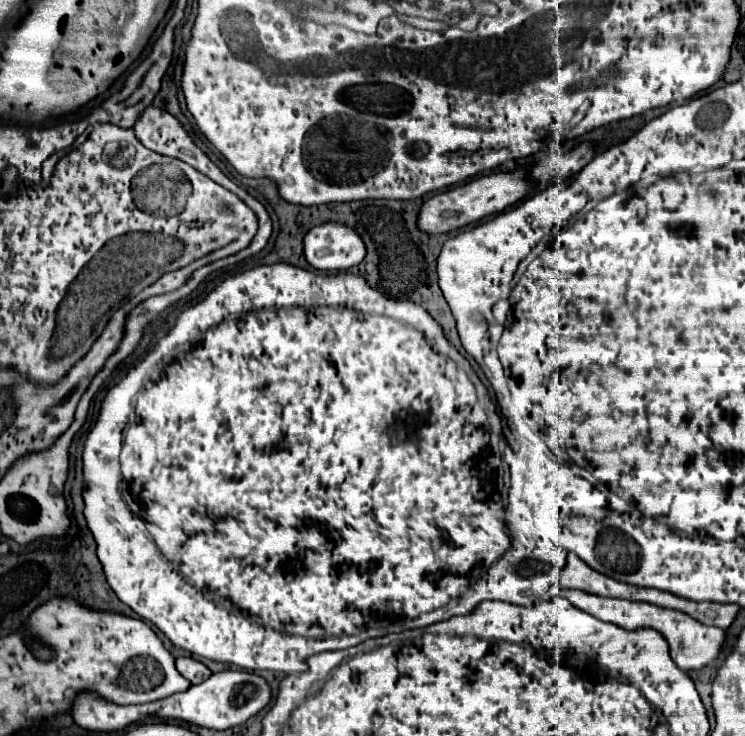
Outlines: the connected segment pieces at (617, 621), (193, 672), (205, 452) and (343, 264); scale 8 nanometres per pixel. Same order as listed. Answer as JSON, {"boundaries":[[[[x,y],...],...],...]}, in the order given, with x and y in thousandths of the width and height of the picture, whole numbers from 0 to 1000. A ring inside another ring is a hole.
{"boundaries":[[[[754,800],[752,811],[762,814],[770,825],[776,825],[779,830],[787,830],[789,836],[797,836],[800,841],[824,846],[830,852],[838,855],[856,855],[856,852],[875,852],[881,857],[886,857],[891,863],[891,868],[899,876],[899,893],[902,898],[915,909],[915,912],[926,912],[926,909],[940,909],[948,901],[953,901],[964,885],[966,876],[972,871],[972,857],[966,852],[953,852],[945,849],[934,841],[929,841],[926,836],[915,833],[915,830],[905,830],[905,827],[891,827],[891,825],[881,825],[875,819],[864,819],[864,817],[843,817],[843,814],[813,814],[813,811],[803,811],[803,808],[792,808],[787,803],[776,803],[776,800]]],[[[239,893],[236,895],[236,906],[239,912],[255,925],[255,928],[271,928],[274,923],[279,923],[279,917],[285,914],[274,901],[258,895],[258,893]]],[[[370,357],[370,360],[344,363],[338,368],[330,368],[325,374],[317,374],[317,376],[309,376],[309,379],[298,382],[274,409],[268,409],[266,414],[260,414],[260,417],[250,420],[247,425],[242,425],[236,439],[234,439],[234,444],[228,447],[228,452],[220,461],[212,463],[209,474],[185,499],[174,501],[172,510],[156,526],[150,526],[142,534],[142,539],[137,545],[137,556],[134,556],[132,572],[129,572],[126,583],[118,588],[118,596],[115,596],[115,605],[113,605],[113,618],[110,618],[113,621],[113,654],[115,654],[113,702],[118,708],[118,719],[123,721],[126,732],[132,738],[132,760],[134,760],[134,765],[140,770],[142,787],[145,787],[148,798],[153,800],[153,806],[158,808],[158,814],[164,819],[169,819],[177,830],[183,830],[191,841],[199,841],[201,846],[207,846],[236,879],[244,879],[244,882],[250,882],[250,885],[255,885],[260,890],[268,890],[268,893],[285,895],[285,898],[311,901],[311,904],[319,904],[319,906],[328,906],[328,909],[362,909],[362,912],[379,912],[379,914],[408,912],[411,909],[408,895],[421,890],[421,887],[430,887],[430,885],[467,882],[467,879],[481,876],[481,874],[486,874],[486,871],[491,871],[497,865],[510,865],[510,863],[518,863],[518,860],[537,860],[537,857],[545,857],[545,855],[568,853],[585,845],[604,841],[609,836],[626,836],[650,814],[679,817],[679,819],[690,819],[690,822],[711,822],[719,814],[728,814],[733,798],[738,792],[749,789],[749,779],[752,779],[754,768],[760,765],[762,753],[762,749],[757,746],[757,740],[762,735],[762,727],[760,730],[754,727],[757,719],[749,719],[749,713],[746,713],[749,705],[744,705],[744,683],[746,683],[744,670],[746,667],[738,667],[738,664],[728,662],[730,654],[736,656],[736,651],[746,654],[746,648],[738,648],[738,640],[746,640],[746,637],[738,637],[738,629],[744,629],[738,624],[744,624],[744,618],[738,615],[737,609],[728,599],[728,594],[722,588],[717,588],[711,575],[703,572],[703,567],[709,567],[706,558],[701,558],[701,556],[699,558],[683,558],[683,596],[678,598],[685,610],[678,610],[675,625],[683,637],[686,659],[679,662],[679,670],[677,670],[679,681],[677,681],[677,675],[674,675],[677,640],[674,640],[674,624],[671,624],[668,599],[660,594],[660,588],[655,583],[658,577],[655,577],[652,561],[647,558],[644,550],[639,550],[639,531],[643,541],[651,541],[651,531],[654,530],[639,508],[640,524],[638,523],[639,529],[636,529],[636,523],[628,515],[628,510],[612,496],[612,490],[607,490],[607,488],[611,489],[611,484],[620,482],[609,471],[604,471],[604,466],[593,455],[593,447],[588,447],[588,439],[583,439],[583,433],[566,417],[561,417],[556,412],[545,412],[545,409],[521,406],[513,398],[497,393],[494,385],[481,374],[470,374],[470,371],[421,374],[416,368],[400,365],[400,363],[387,360],[387,357]]],[[[435,303],[411,317],[408,346],[427,368],[467,368],[489,352],[491,336],[467,308]]]]}

